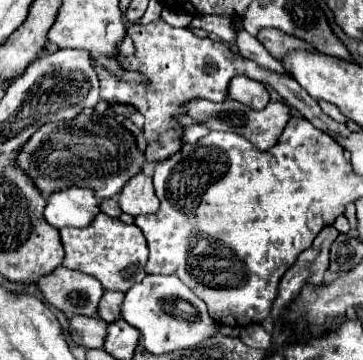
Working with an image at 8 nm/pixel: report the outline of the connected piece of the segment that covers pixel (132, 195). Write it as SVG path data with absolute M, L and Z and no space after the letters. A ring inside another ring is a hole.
M140 174L138 178L132 178L118 196L120 208L126 214L140 216L140 214L154 214L154 210L160 208L160 200L154 192L152 178L146 174Z

